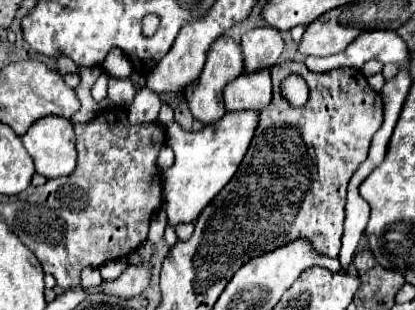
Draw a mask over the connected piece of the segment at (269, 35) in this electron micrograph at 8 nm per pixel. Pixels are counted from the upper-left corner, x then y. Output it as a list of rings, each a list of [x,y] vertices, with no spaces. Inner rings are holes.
[[[271,27],[251,29],[241,39],[245,57],[245,71],[255,73],[259,69],[271,69],[283,53],[283,37]]]

